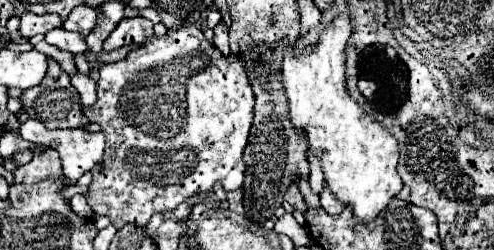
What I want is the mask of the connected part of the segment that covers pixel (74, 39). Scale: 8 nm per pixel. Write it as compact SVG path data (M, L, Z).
M62 27L46 33L46 41L64 49L64 51L70 51L70 53L84 53L88 49L88 45L80 33L72 33Z

